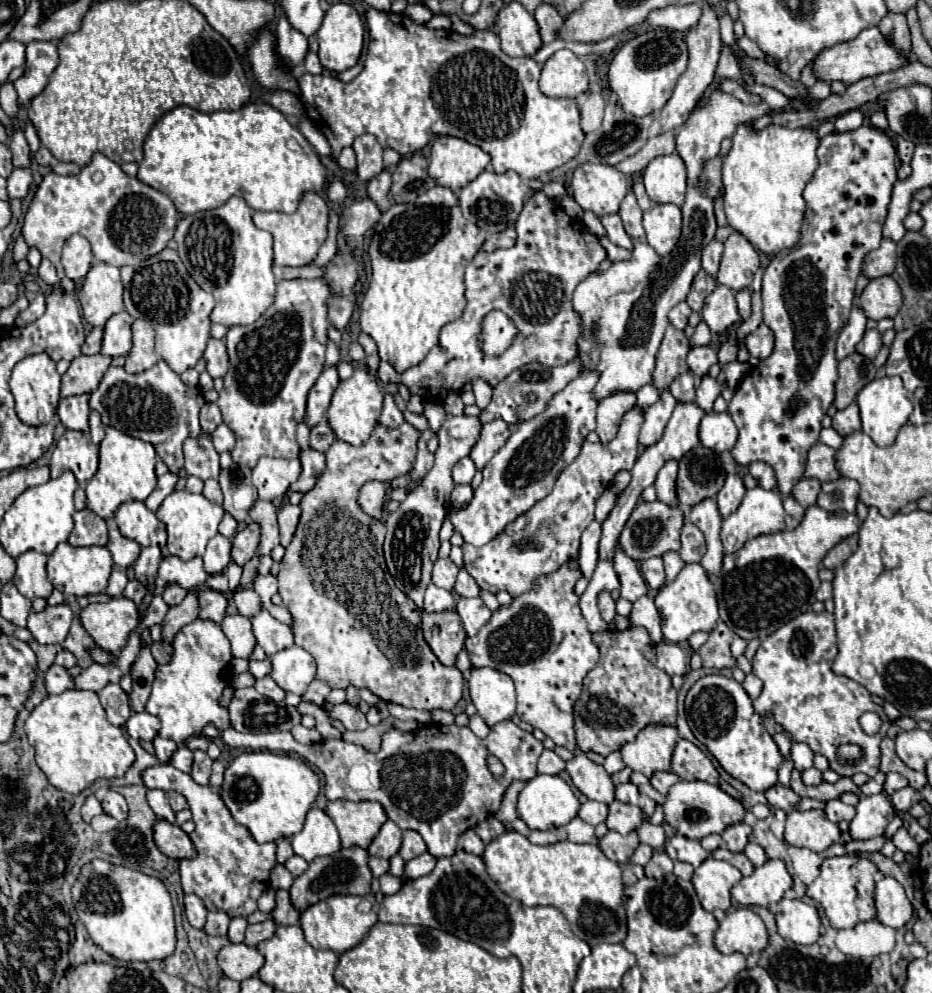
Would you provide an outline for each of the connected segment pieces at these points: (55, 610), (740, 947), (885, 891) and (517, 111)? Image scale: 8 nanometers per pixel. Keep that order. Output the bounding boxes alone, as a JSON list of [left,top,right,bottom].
[[27,605,73,645],[715,909,767,955],[875,877,913,929],[297,9,583,179]]

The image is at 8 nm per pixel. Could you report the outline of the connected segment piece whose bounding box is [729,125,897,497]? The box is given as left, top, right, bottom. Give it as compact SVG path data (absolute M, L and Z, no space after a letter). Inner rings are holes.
M863 125L847 133L829 133L819 141L817 157L819 169L803 191L807 211L801 227L801 241L785 255L779 253L763 275L763 323L775 333L775 349L767 359L747 373L729 403L729 415L739 429L739 439L731 449L733 459L739 465L749 465L753 461L769 463L775 469L777 491L783 497L791 495L793 487L803 477L805 457L819 441L821 419L835 393L835 343L853 305L855 281L861 273L863 257L865 253L877 249L883 239L881 229L887 217L891 191L897 181L895 143L885 135L885 131L871 125Z

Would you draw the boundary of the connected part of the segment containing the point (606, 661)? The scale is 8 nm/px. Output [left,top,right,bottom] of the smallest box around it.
[575,627,677,755]

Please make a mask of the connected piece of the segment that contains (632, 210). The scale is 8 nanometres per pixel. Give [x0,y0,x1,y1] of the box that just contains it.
[619,189,645,237]

